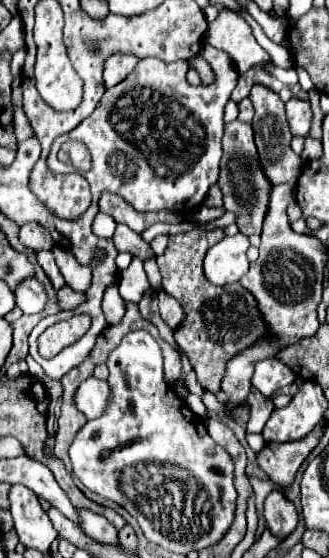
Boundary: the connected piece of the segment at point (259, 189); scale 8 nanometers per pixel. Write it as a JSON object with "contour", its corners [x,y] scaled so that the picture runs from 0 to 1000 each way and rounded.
{"contour":[[[729,215],[687,222],[675,265],[681,265],[681,276],[675,276],[675,290],[669,290],[663,333],[675,337],[675,348],[681,348],[681,373],[729,384],[723,405],[742,423],[790,419],[815,351],[821,351],[827,337],[821,337],[821,330],[809,330],[809,319],[796,315],[796,301],[784,301],[784,272],[778,272],[778,258],[772,258],[766,226],[742,222]]]}

